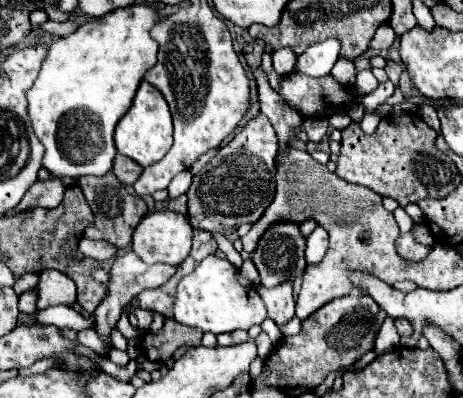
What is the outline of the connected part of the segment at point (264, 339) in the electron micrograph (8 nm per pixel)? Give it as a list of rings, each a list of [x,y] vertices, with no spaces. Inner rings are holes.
[[[260,332],[260,336],[256,338],[256,344],[258,344],[258,354],[262,356],[262,360],[266,360],[268,352],[274,348],[272,342],[270,342],[270,338],[268,338],[268,334],[266,332]]]

